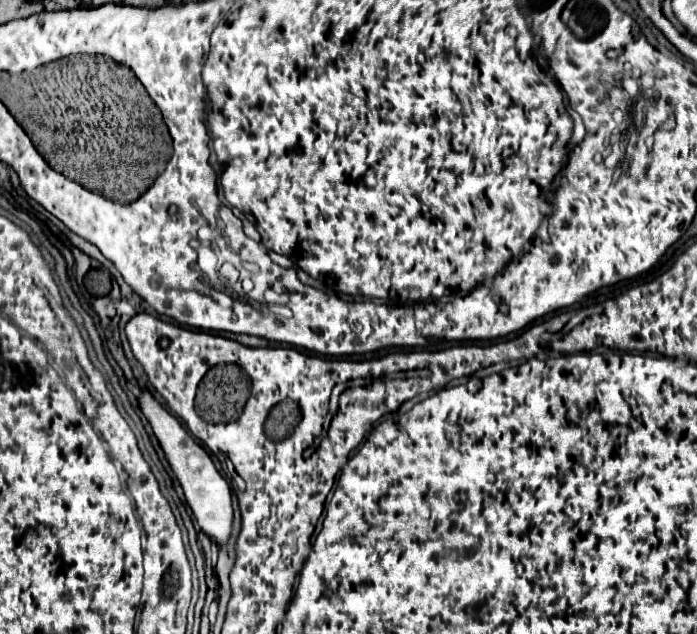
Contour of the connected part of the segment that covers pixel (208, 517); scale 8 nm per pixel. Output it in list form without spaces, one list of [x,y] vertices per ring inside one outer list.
[[[140,388],[140,396],[138,396],[138,406],[142,410],[142,414],[148,418],[152,432],[156,434],[164,456],[174,472],[174,476],[178,478],[178,482],[182,484],[184,490],[185,502],[192,508],[196,522],[200,526],[200,530],[216,544],[216,546],[224,546],[230,540],[232,534],[232,520],[234,520],[234,510],[232,510],[232,494],[230,494],[230,486],[228,482],[220,476],[220,472],[216,470],[214,462],[210,460],[208,452],[194,442],[194,438],[182,428],[182,424],[150,394],[148,388]]]

